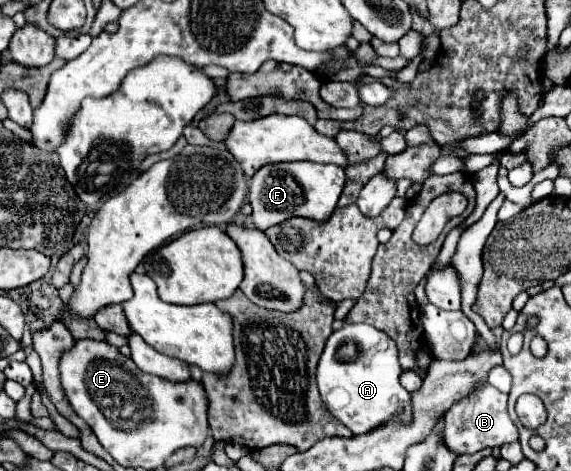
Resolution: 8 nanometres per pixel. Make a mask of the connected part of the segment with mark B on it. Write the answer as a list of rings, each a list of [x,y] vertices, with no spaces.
[[[483,385],[481,389],[477,389],[469,397],[455,403],[445,413],[443,439],[445,439],[445,445],[457,455],[477,453],[481,449],[495,449],[505,443],[517,441],[517,437],[519,437],[517,427],[507,413],[507,395],[491,385]]]

